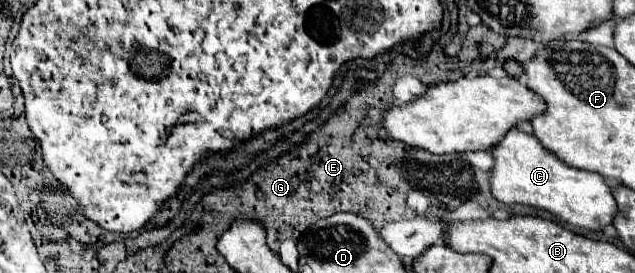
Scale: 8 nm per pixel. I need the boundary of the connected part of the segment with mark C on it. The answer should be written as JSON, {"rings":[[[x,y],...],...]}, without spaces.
{"rings":[[[510,128],[506,136],[490,148],[490,152],[494,158],[494,168],[490,170],[490,192],[498,202],[528,204],[554,214],[562,222],[588,230],[600,230],[612,222],[616,200],[612,198],[606,180],[596,172],[566,168],[554,154],[544,150],[534,136]]]}

